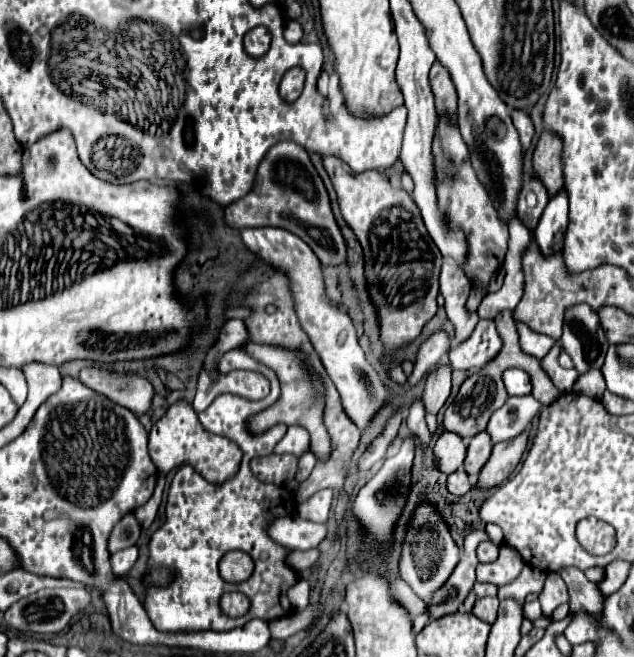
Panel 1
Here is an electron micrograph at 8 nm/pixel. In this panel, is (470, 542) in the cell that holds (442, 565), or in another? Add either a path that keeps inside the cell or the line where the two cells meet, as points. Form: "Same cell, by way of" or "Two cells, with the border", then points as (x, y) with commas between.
Two cells, with the border (426, 602), (430, 600), (431, 594), (434, 594), (435, 590), (440, 589), (446, 583), (447, 578), (454, 571), (455, 566), (461, 559), (461, 548)

